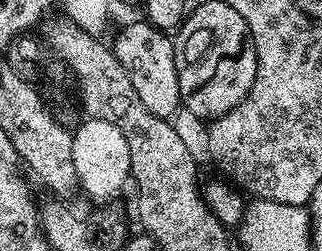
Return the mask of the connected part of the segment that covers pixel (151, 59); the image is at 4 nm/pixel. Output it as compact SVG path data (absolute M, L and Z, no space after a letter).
M148 21L130 23L112 42L114 55L124 65L124 73L132 80L140 101L161 119L170 119L179 111L182 98L178 84L178 70L174 60L174 39L165 31L153 27Z

